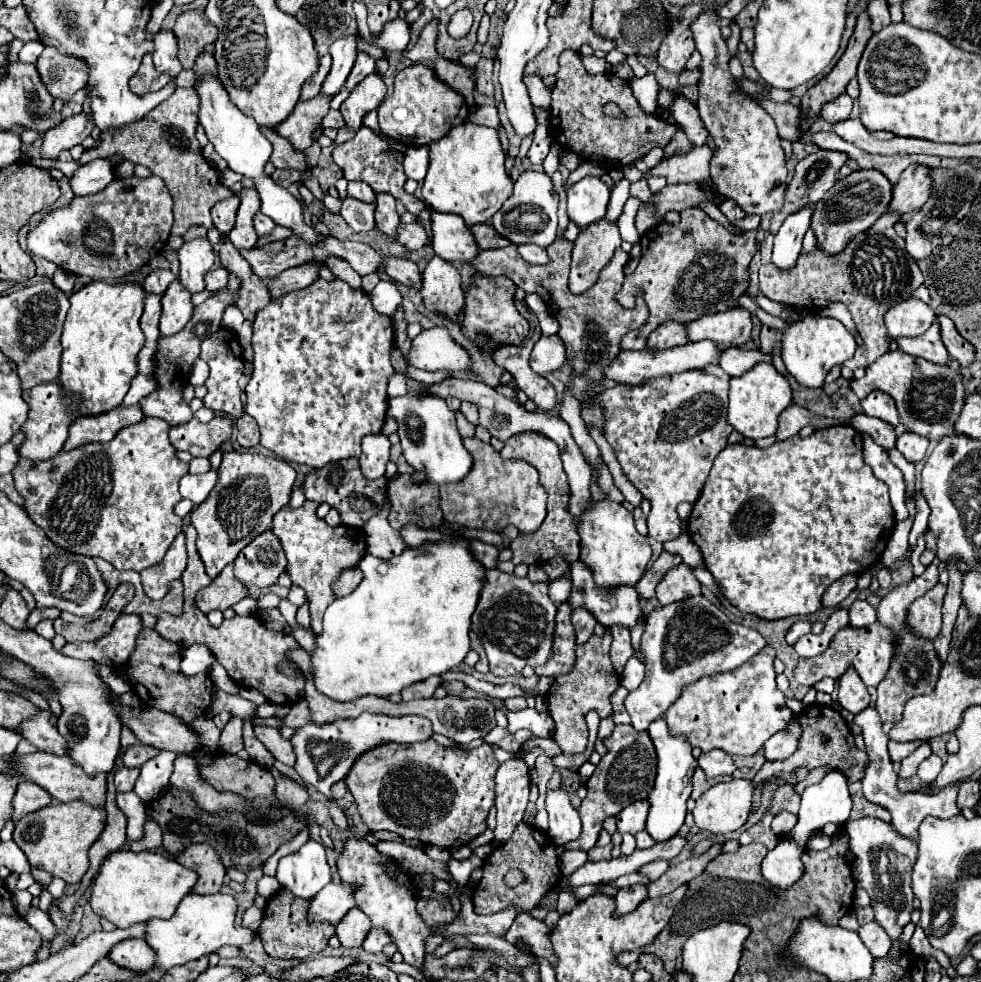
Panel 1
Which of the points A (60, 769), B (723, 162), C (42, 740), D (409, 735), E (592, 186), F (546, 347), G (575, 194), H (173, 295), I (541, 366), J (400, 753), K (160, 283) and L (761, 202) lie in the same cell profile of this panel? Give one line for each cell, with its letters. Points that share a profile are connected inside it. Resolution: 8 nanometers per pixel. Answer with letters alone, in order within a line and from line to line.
A
B L
C
D
E G
F I
H
J
K

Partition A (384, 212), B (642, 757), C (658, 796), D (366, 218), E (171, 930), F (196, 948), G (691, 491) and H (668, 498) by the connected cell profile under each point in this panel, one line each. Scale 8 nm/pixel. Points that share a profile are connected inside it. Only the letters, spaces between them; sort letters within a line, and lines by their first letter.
A
B
C
D
E F
G H

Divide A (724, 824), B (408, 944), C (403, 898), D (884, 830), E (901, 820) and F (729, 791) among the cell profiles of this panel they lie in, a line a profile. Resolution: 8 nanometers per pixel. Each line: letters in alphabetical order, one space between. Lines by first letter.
A F
B C
D
E

